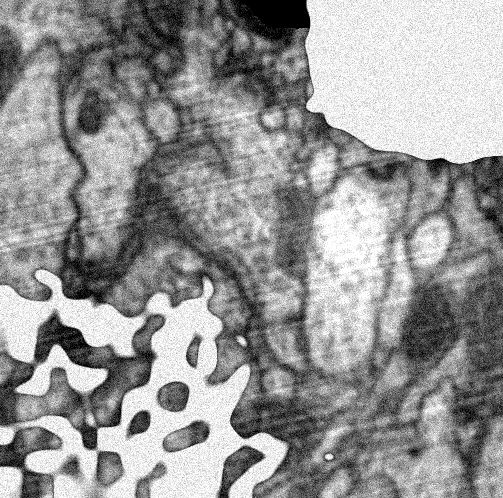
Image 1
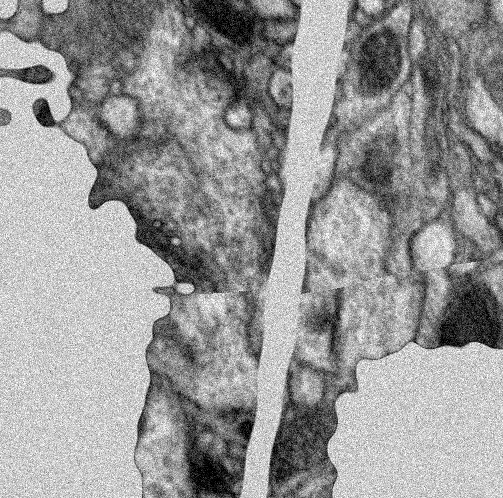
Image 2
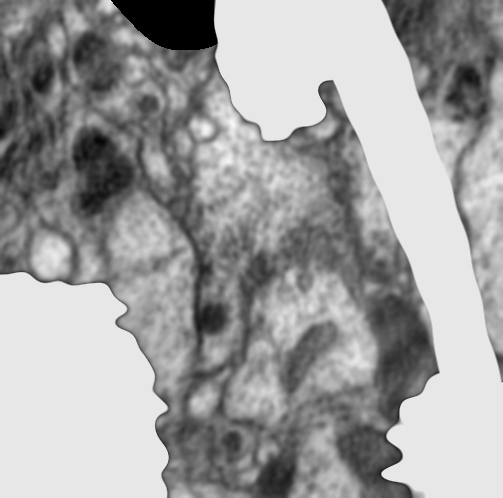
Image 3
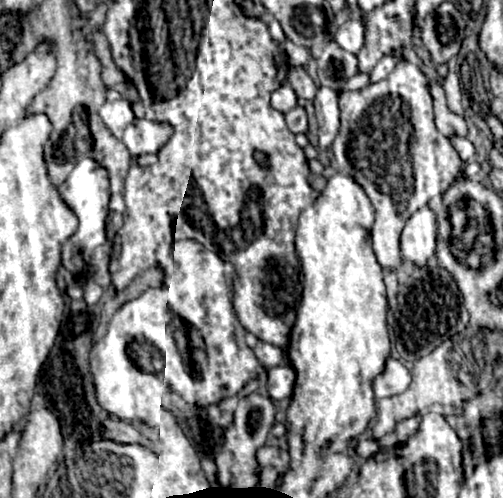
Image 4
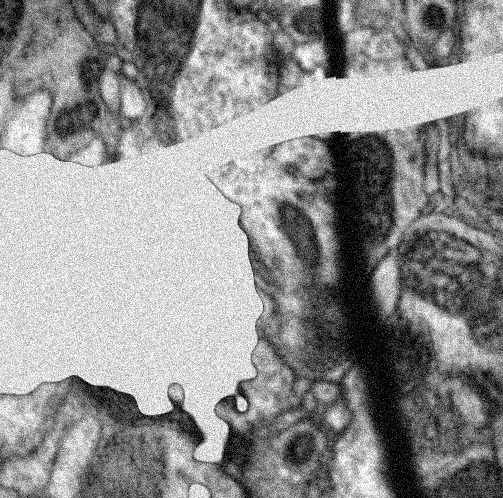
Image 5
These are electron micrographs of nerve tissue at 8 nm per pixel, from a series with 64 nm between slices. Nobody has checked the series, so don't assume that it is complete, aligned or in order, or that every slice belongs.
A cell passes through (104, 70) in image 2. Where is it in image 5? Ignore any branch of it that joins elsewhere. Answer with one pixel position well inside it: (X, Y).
(109, 89)

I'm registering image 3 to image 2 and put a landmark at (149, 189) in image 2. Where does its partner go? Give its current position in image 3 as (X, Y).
(297, 197)

